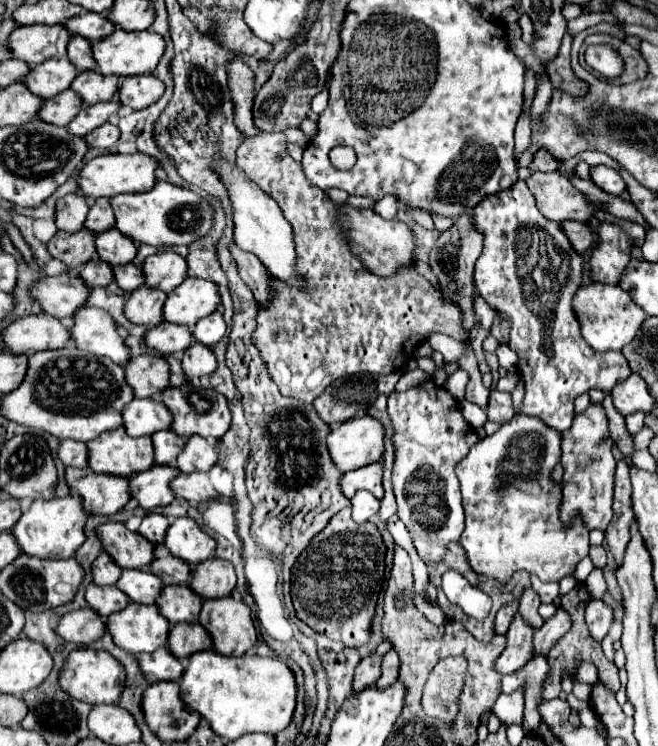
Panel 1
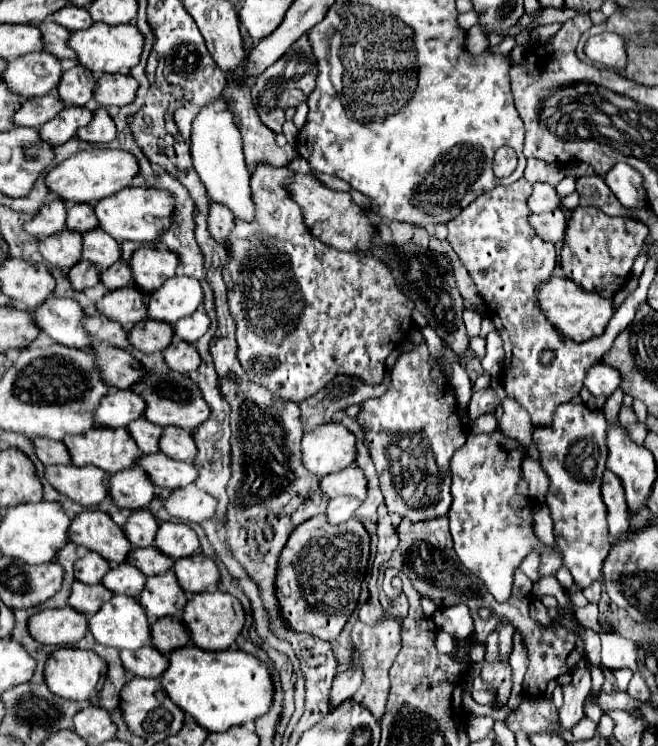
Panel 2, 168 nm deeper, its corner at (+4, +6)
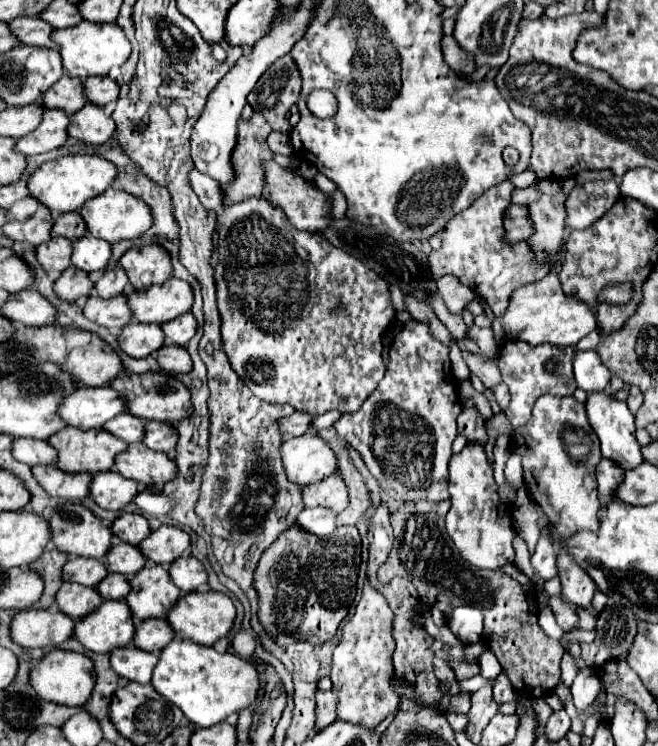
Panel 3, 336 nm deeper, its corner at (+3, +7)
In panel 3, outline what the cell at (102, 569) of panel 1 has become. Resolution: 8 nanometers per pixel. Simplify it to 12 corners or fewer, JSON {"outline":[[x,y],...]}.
{"outline":[[77,556],[63,566],[63,580],[97,586],[107,576],[101,560]]}

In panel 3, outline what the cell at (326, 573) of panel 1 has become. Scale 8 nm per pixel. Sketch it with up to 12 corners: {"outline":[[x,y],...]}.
{"outline":[[291,526],[255,570],[275,642],[331,640],[355,598],[361,538]]}

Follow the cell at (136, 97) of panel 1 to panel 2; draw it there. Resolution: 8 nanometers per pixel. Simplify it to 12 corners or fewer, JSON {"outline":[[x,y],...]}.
{"outline":[[100,75],[94,99],[102,107],[122,107],[136,97],[130,75]]}

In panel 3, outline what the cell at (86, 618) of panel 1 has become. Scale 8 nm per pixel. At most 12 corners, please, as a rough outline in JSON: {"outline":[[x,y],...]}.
{"outline":[[21,610],[11,638],[25,648],[57,646],[75,622],[61,610]]}

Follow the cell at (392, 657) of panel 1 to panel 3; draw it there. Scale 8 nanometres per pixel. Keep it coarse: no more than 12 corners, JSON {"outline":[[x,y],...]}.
{"outline":[[365,582],[333,650],[339,720],[399,708],[393,612]]}

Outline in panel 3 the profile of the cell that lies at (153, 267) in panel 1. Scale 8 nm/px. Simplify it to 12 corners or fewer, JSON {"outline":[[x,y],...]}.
{"outline":[[157,244],[135,246],[119,262],[137,290],[173,272],[171,254]]}

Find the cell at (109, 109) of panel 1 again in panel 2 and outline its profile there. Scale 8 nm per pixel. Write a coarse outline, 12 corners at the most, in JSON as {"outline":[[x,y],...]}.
{"outline":[[64,105],[38,129],[40,141],[62,145],[92,119],[88,107]]}

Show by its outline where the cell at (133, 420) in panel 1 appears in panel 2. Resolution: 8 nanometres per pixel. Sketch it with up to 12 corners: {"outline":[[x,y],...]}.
{"outline":[[112,389],[92,413],[96,425],[126,427],[142,417],[144,399]]}

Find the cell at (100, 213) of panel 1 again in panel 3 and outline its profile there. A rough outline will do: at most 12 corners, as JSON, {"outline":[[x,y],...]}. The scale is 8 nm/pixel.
{"outline":[[79,212],[59,214],[53,238],[77,240],[87,234]]}

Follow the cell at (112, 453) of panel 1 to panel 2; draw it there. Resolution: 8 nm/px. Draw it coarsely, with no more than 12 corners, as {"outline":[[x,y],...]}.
{"outline":[[92,427],[66,435],[72,465],[108,475],[142,455],[126,429]]}

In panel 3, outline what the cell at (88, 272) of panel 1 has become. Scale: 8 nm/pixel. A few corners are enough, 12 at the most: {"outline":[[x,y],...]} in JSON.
{"outline":[[69,266],[55,282],[63,300],[89,296],[93,282],[89,274]]}

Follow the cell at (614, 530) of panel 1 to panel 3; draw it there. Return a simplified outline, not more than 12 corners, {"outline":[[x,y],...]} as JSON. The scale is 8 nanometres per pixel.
{"outline":[[603,458],[595,474],[603,504],[613,500],[623,472]]}

